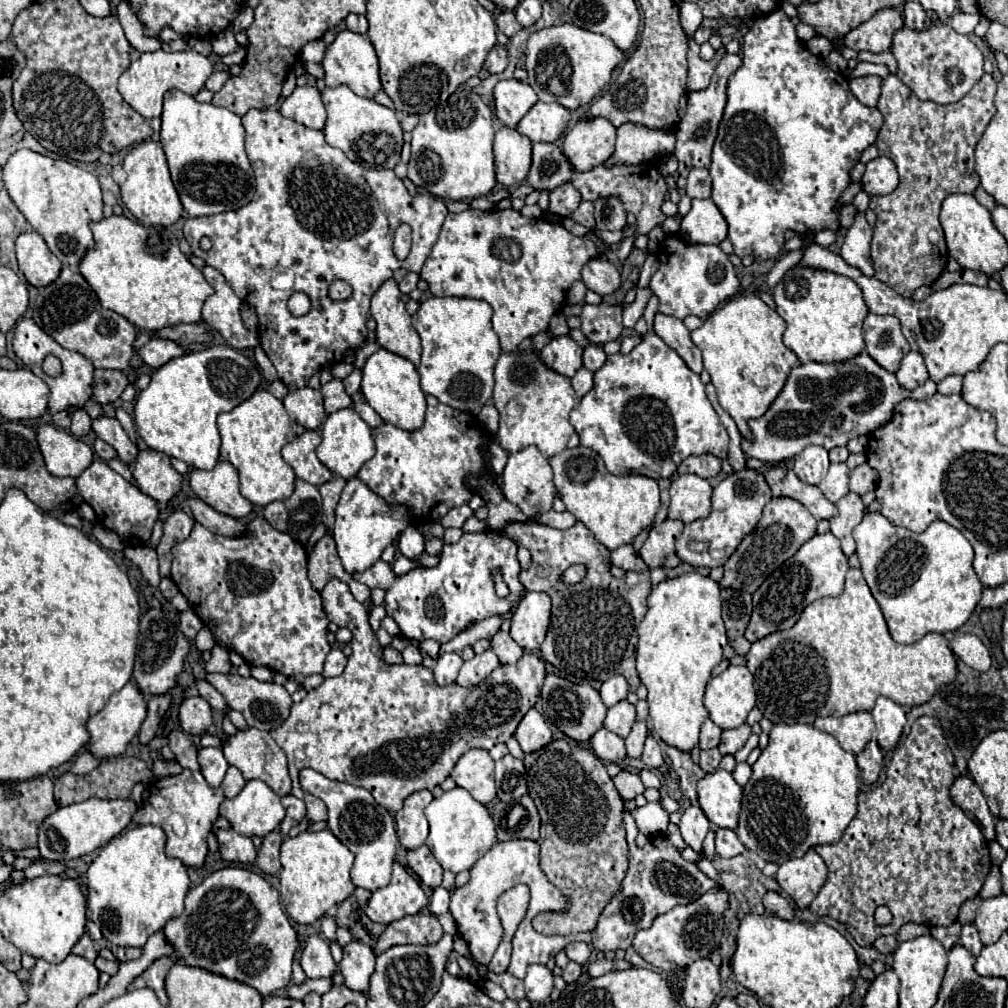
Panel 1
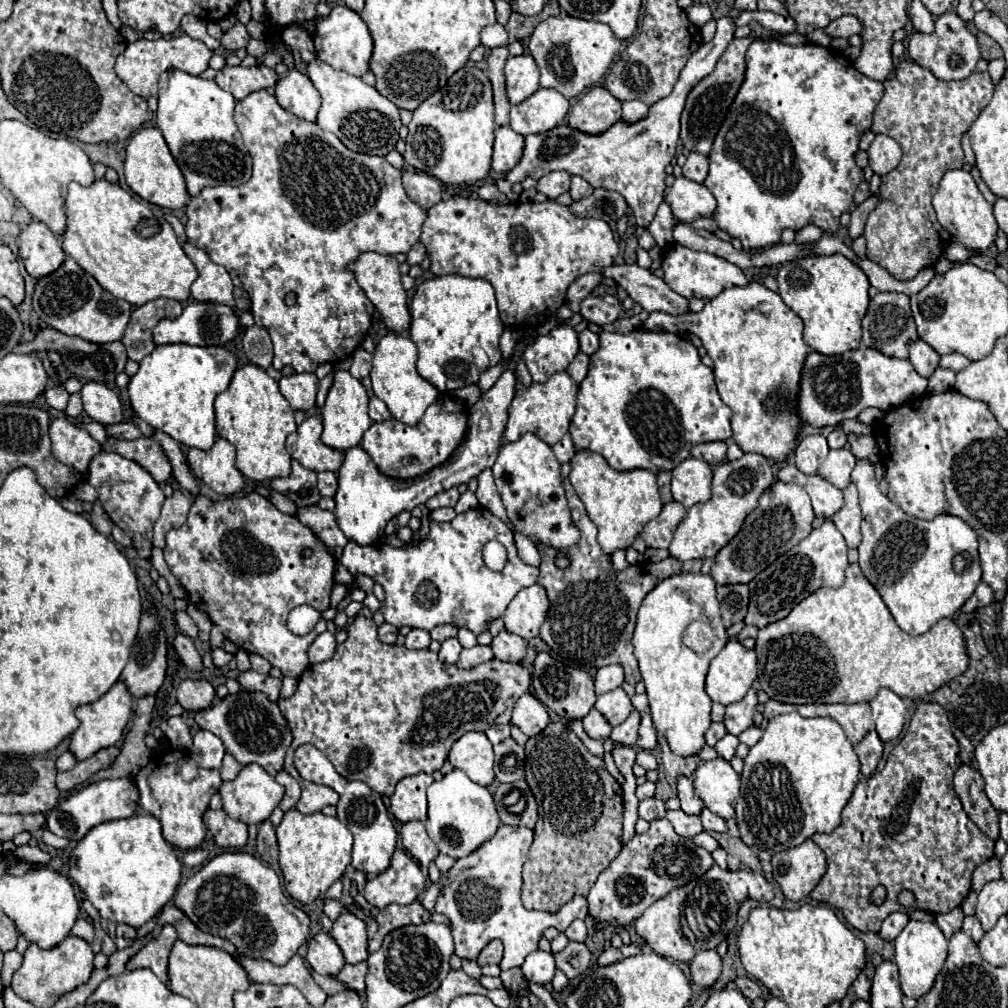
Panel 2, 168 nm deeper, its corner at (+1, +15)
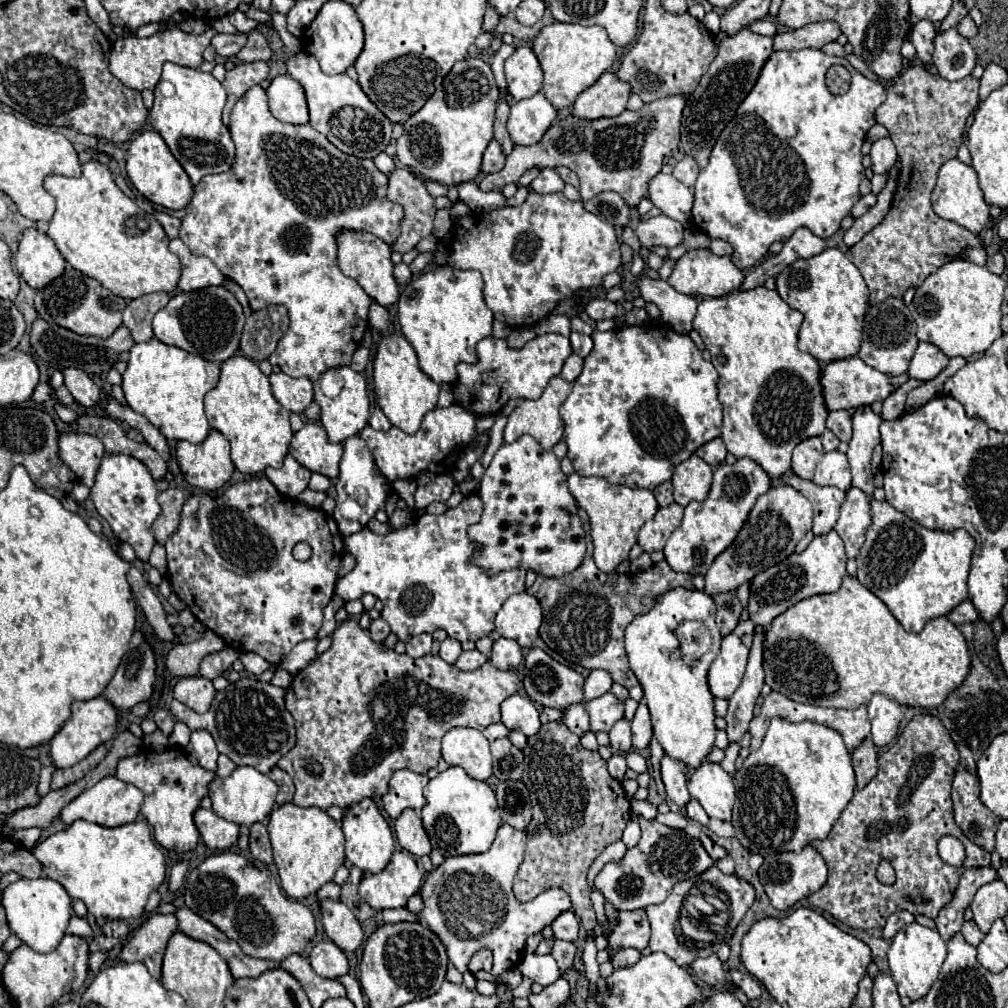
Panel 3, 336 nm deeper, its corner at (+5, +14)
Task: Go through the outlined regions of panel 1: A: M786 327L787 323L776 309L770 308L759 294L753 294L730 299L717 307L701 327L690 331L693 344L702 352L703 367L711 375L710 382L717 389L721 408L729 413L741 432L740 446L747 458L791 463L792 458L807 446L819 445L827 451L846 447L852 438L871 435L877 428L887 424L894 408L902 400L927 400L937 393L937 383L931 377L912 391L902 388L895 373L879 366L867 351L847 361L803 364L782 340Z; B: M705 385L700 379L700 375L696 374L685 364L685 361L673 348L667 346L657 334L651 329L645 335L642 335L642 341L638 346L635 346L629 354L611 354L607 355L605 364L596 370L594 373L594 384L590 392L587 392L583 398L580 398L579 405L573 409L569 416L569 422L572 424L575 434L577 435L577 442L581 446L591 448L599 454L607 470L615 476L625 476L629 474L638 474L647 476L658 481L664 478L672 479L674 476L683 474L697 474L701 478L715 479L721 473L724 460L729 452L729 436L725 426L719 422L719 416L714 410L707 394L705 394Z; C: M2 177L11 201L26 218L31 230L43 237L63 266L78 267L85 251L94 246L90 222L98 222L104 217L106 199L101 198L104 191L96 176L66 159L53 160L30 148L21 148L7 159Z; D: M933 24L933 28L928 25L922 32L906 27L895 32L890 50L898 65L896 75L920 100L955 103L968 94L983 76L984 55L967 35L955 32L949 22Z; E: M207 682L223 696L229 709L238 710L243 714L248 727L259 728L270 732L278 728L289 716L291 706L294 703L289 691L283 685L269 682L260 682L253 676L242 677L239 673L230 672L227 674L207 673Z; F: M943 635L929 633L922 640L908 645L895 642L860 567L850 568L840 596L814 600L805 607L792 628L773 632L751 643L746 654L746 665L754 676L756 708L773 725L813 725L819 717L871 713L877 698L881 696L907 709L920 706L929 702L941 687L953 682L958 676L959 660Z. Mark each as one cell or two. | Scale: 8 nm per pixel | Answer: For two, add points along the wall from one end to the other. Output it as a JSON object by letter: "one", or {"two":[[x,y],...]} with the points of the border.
{"A":{"two":[[801,363],[788,374],[781,391],[766,411],[747,423],[752,437],[742,437]]},"B":{"two":[[723,461],[712,453],[689,455],[678,465],[677,473]]},"C":"one","D":"one","E":"one","F":"one"}

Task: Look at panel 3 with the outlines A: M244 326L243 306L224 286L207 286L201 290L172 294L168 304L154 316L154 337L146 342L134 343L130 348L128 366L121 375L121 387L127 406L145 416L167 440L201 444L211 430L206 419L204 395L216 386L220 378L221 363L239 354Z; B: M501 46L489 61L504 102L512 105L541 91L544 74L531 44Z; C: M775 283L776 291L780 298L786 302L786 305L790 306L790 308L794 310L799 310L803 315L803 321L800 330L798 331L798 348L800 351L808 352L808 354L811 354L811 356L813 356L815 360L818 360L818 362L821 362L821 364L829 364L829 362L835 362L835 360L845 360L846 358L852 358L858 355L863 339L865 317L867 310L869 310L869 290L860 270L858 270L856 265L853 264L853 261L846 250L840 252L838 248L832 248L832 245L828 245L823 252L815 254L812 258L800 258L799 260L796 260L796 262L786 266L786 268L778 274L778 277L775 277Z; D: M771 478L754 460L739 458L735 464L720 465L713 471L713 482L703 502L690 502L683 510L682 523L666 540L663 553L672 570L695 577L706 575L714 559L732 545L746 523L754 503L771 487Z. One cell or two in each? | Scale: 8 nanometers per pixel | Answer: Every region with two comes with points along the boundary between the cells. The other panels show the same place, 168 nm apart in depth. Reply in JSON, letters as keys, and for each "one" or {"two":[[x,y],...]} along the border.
{"A":{"two":[[154,337],[214,361],[219,365]]},"B":{"two":[[516,44],[513,51],[504,61],[506,87],[515,100]]},"C":"one","D":"one"}

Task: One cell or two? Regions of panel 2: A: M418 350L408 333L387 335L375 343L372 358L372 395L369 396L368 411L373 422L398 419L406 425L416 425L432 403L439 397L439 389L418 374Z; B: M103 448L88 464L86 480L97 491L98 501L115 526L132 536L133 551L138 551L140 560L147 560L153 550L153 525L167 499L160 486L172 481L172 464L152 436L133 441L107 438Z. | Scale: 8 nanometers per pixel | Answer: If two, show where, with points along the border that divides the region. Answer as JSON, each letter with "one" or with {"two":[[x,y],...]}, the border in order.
{"A":{"two":[[372,395],[376,396],[385,405],[391,417]]},"B":{"two":[[104,449],[107,448],[137,462],[159,486]]}}

